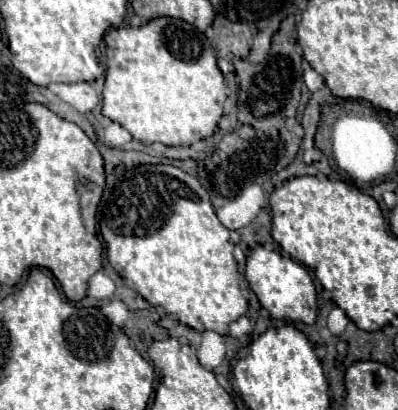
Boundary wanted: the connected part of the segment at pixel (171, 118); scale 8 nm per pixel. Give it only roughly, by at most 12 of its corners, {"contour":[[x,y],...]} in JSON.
{"contour":[[110,29],[102,115],[142,143],[210,137],[226,83],[204,33]]}

